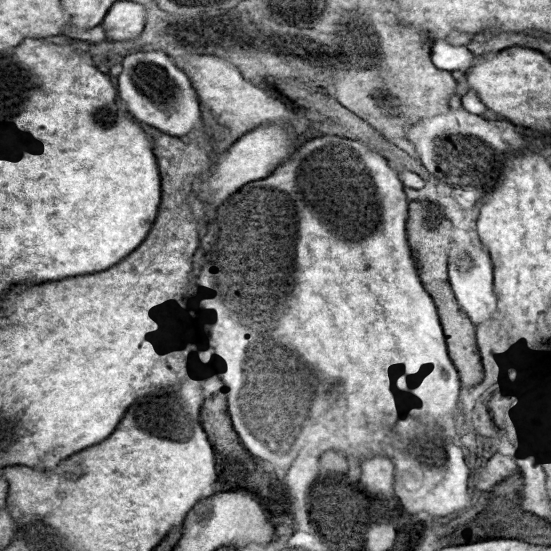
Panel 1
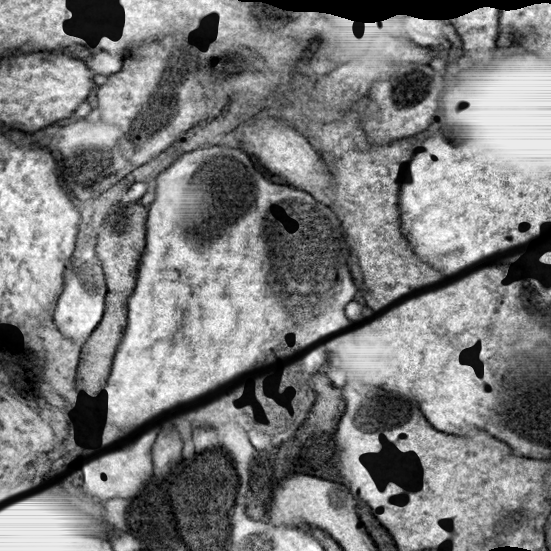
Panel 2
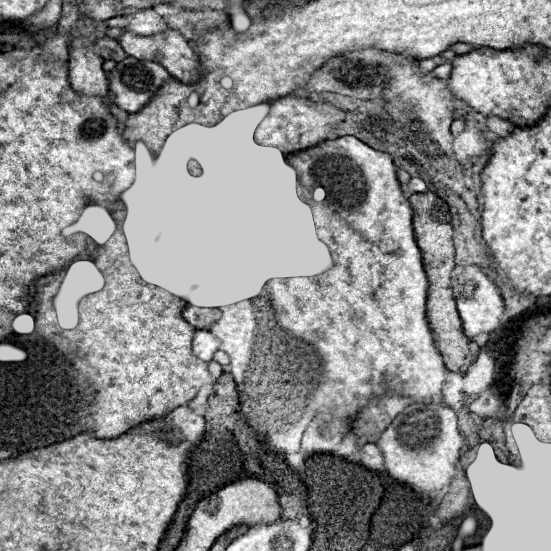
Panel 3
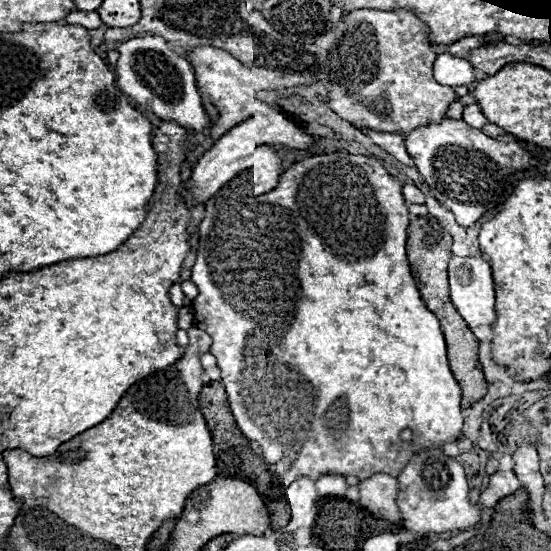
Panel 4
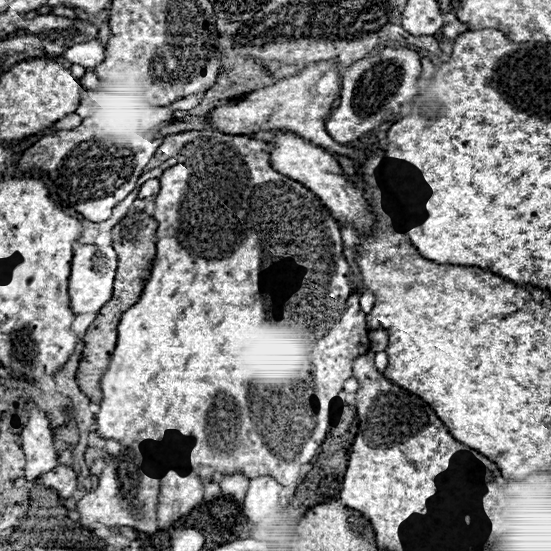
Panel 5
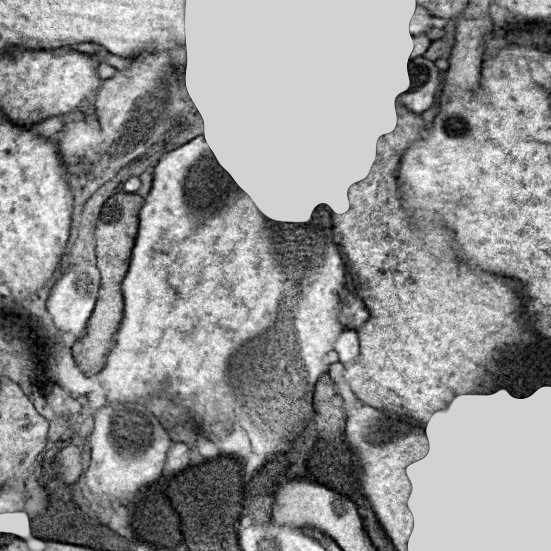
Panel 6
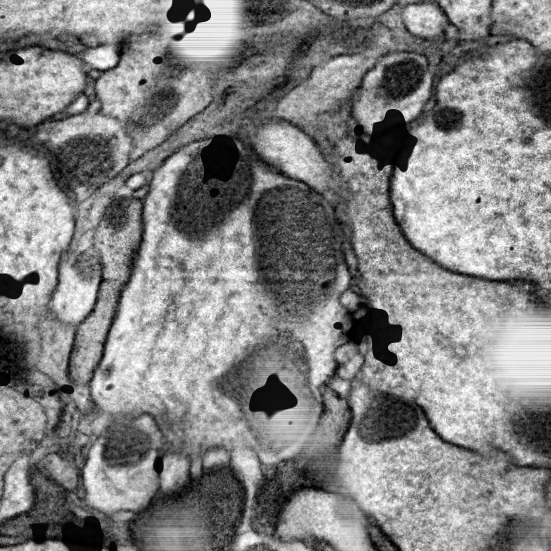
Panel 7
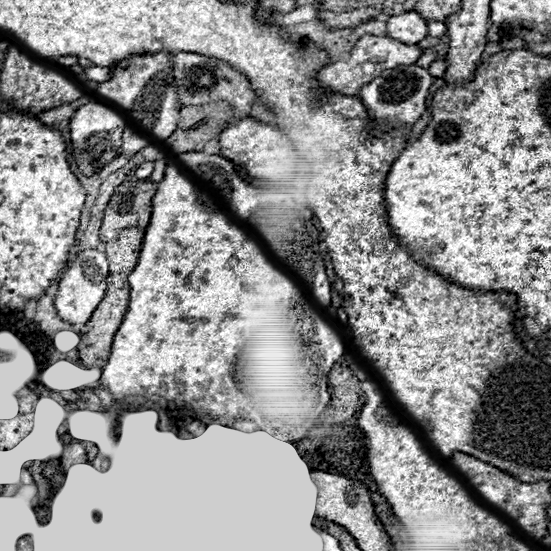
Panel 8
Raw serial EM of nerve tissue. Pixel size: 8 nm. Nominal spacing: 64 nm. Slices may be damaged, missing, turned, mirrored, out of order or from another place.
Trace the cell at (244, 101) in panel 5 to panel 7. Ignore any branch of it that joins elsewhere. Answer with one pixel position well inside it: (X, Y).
(332, 84)

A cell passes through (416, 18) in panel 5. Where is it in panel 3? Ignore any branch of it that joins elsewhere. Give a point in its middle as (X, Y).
(146, 23)

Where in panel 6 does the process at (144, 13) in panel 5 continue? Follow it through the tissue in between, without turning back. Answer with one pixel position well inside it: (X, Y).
(135, 106)

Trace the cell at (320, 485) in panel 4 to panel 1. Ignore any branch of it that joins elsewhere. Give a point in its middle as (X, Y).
(330, 462)

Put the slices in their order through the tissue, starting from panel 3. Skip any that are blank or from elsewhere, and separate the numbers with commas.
3, 6, 8, 2, 7, 1, 4, 5

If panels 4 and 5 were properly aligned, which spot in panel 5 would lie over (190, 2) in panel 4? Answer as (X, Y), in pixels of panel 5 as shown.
(348, 10)

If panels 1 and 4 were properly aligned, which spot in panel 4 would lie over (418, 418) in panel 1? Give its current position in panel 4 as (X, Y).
(420, 433)

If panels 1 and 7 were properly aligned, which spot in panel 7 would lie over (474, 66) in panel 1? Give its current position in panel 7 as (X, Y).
(76, 66)

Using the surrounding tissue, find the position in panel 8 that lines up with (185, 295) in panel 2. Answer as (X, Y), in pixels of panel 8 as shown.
(187, 269)

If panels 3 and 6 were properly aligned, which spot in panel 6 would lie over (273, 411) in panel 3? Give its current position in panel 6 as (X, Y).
(277, 411)

